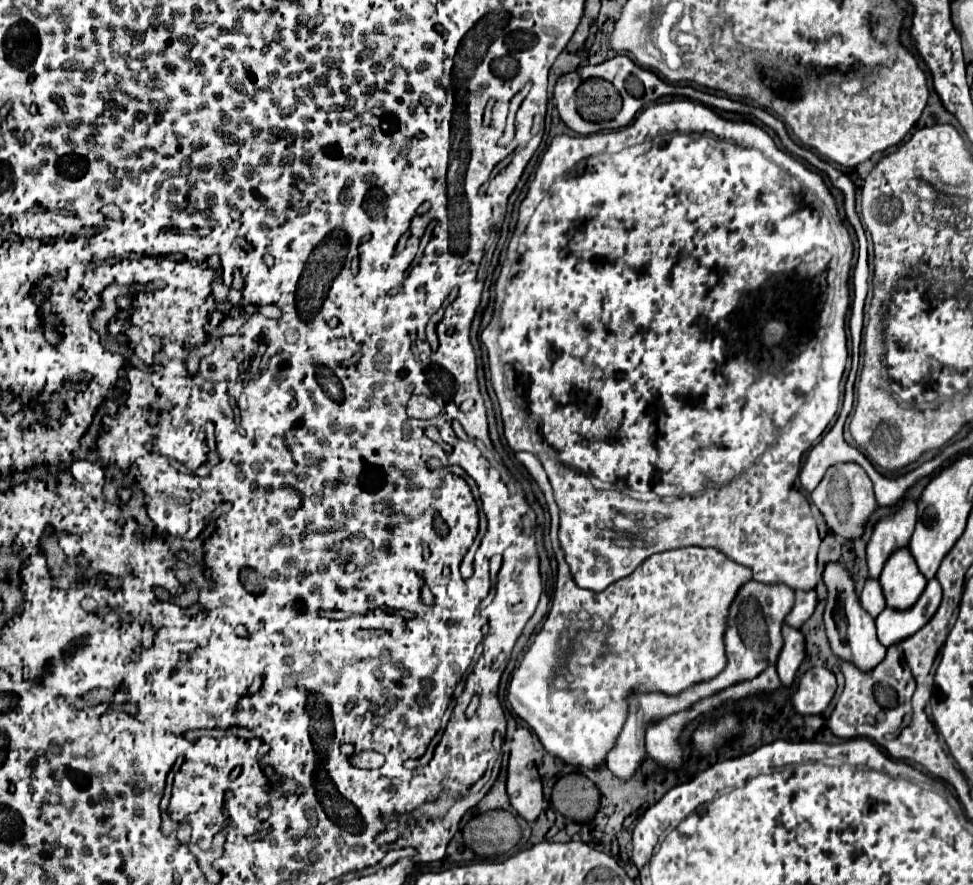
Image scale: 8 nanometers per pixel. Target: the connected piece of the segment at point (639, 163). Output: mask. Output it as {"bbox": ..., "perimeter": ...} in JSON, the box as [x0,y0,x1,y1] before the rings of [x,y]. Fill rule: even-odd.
{"bbox":[480,100,852,592],"perimeter":[[[676,100],[676,102],[672,102],[672,104],[668,104],[668,110],[666,110],[666,108],[664,108],[664,110],[662,110],[662,112],[660,112],[660,116],[658,116],[658,114],[656,114],[656,118],[654,118],[654,116],[652,116],[652,122],[650,122],[650,120],[646,120],[646,116],[644,116],[644,112],[642,112],[642,114],[640,114],[640,116],[638,116],[638,120],[634,120],[634,122],[632,122],[632,124],[630,124],[630,126],[626,126],[626,128],[618,128],[618,130],[602,130],[602,132],[598,132],[598,133],[594,133],[594,134],[592,134],[592,135],[589,135],[589,136],[588,136],[588,138],[586,138],[586,136],[566,136],[566,134],[562,134],[562,136],[556,136],[556,140],[552,140],[552,142],[550,142],[550,146],[548,146],[548,150],[546,150],[546,154],[544,154],[544,156],[542,156],[542,160],[540,160],[540,163],[539,163],[539,164],[538,164],[538,168],[537,168],[537,170],[536,170],[536,172],[535,172],[535,176],[534,176],[534,179],[533,179],[533,182],[531,182],[531,183],[530,183],[530,184],[529,184],[529,190],[528,190],[528,196],[526,196],[526,197],[525,197],[525,199],[524,199],[524,200],[523,200],[523,201],[522,201],[522,203],[521,203],[521,205],[520,205],[520,208],[519,208],[519,217],[518,217],[518,221],[517,221],[517,224],[516,224],[516,228],[515,228],[515,230],[514,230],[514,234],[513,234],[513,235],[512,235],[512,237],[511,237],[511,239],[510,239],[510,242],[509,242],[509,245],[508,245],[508,248],[507,248],[507,251],[506,251],[506,257],[505,257],[505,260],[504,260],[504,261],[503,261],[503,263],[502,263],[502,264],[501,264],[501,267],[500,267],[500,274],[499,274],[499,277],[498,277],[498,278],[497,278],[497,280],[496,280],[496,281],[495,281],[495,284],[494,284],[494,287],[493,287],[493,288],[494,288],[494,292],[495,292],[495,305],[494,305],[494,306],[495,306],[495,309],[494,309],[494,313],[493,313],[493,317],[492,317],[492,320],[491,320],[491,322],[490,322],[490,323],[489,323],[489,324],[488,324],[488,326],[487,326],[487,327],[486,327],[486,328],[485,328],[485,329],[483,329],[483,330],[482,330],[482,331],[481,331],[481,333],[480,333],[480,340],[481,340],[481,342],[482,342],[482,343],[483,343],[483,346],[484,346],[484,347],[485,347],[485,349],[486,349],[486,351],[487,351],[487,356],[488,356],[488,361],[489,361],[489,368],[490,368],[490,373],[491,373],[491,381],[492,381],[492,386],[494,386],[494,390],[496,390],[496,396],[497,396],[497,399],[498,399],[498,403],[499,403],[499,406],[500,406],[500,412],[501,412],[501,419],[502,419],[502,422],[503,422],[503,426],[504,426],[504,436],[506,436],[506,440],[508,440],[508,444],[510,444],[510,448],[512,448],[512,450],[514,450],[514,452],[520,452],[520,450],[528,450],[528,452],[534,452],[534,454],[536,454],[536,456],[538,456],[538,458],[540,458],[540,462],[542,462],[542,464],[544,464],[544,468],[546,468],[546,474],[548,474],[548,478],[550,478],[550,484],[552,484],[552,488],[554,488],[554,498],[556,498],[556,504],[558,504],[558,508],[560,508],[560,534],[558,534],[558,536],[560,536],[560,544],[562,544],[562,548],[564,548],[564,554],[566,554],[566,562],[568,562],[568,566],[570,566],[570,570],[572,570],[572,576],[574,576],[574,582],[576,582],[576,584],[578,584],[578,586],[580,586],[580,588],[588,588],[588,590],[594,590],[594,592],[602,592],[602,590],[606,590],[606,588],[608,588],[608,586],[610,586],[610,584],[614,584],[614,582],[616,582],[616,580],[620,580],[620,578],[624,578],[624,576],[628,576],[628,574],[632,574],[632,572],[634,572],[634,570],[636,570],[636,568],[638,568],[638,566],[640,566],[640,564],[642,564],[642,562],[644,562],[644,560],[646,560],[646,558],[648,558],[648,556],[652,556],[652,554],[656,554],[656,552],[666,552],[666,550],[674,550],[674,548],[684,548],[684,546],[702,546],[702,548],[718,548],[718,550],[722,550],[722,552],[724,552],[724,554],[726,554],[726,556],[730,556],[730,558],[732,558],[732,560],[736,560],[736,562],[738,562],[738,564],[744,564],[744,566],[748,566],[748,568],[750,568],[750,570],[752,570],[752,574],[754,574],[754,580],[756,580],[756,582],[762,582],[762,584],[788,584],[788,586],[790,586],[790,588],[792,588],[792,590],[804,590],[804,592],[808,592],[808,590],[814,590],[814,588],[816,588],[816,584],[818,584],[818,582],[820,582],[820,578],[818,578],[818,566],[816,566],[816,556],[818,556],[818,546],[820,546],[820,536],[818,536],[818,528],[816,528],[816,522],[814,522],[814,518],[812,518],[812,512],[810,512],[810,504],[808,504],[808,500],[806,500],[806,496],[802,496],[802,492],[800,492],[800,490],[798,490],[798,488],[796,488],[796,480],[798,480],[798,474],[800,474],[800,464],[802,464],[802,456],[804,456],[804,454],[806,454],[806,450],[810,450],[810,448],[812,448],[812,446],[814,446],[814,444],[818,444],[818,440],[820,440],[820,436],[822,436],[822,432],[824,432],[824,430],[826,430],[826,426],[828,426],[828,424],[830,424],[830,422],[832,422],[832,418],[834,418],[834,414],[836,414],[836,412],[838,412],[838,400],[840,400],[840,380],[842,380],[842,374],[844,374],[844,368],[846,368],[846,358],[848,358],[848,350],[846,350],[846,330],[844,330],[844,316],[846,316],[846,312],[848,312],[848,306],[850,306],[850,300],[848,300],[848,272],[850,272],[850,260],[852,260],[852,242],[850,242],[850,236],[848,236],[848,232],[846,232],[846,228],[844,228],[844,226],[842,226],[842,222],[840,222],[840,218],[838,218],[838,210],[836,210],[836,204],[834,204],[834,198],[832,198],[832,194],[830,194],[830,190],[828,190],[828,188],[826,188],[826,184],[824,184],[824,180],[822,180],[822,176],[820,176],[820,174],[816,174],[816,172],[812,172],[812,170],[808,170],[808,168],[806,168],[806,166],[804,166],[804,164],[800,164],[800,162],[798,162],[798,160],[796,160],[796,158],[794,158],[794,156],[790,156],[790,154],[788,154],[788,152],[784,152],[784,150],[780,150],[780,148],[778,148],[778,146],[776,146],[776,144],[774,144],[774,140],[772,140],[772,138],[770,138],[770,136],[768,136],[768,134],[766,134],[766,132],[764,132],[764,130],[762,130],[762,128],[758,128],[758,126],[756,126],[756,124],[752,124],[752,122],[744,122],[744,120],[736,120],[736,122],[732,122],[732,120],[724,120],[724,118],[722,118],[722,116],[718,116],[718,114],[716,114],[716,112],[714,112],[714,110],[712,110],[712,108],[708,108],[708,106],[704,106],[704,104],[698,104],[698,102],[692,102],[692,100]],[[724,220],[732,220],[732,222],[736,222],[736,228],[732,228],[732,234],[736,234],[736,236],[724,236]],[[776,274],[795,274],[795,276],[796,276],[796,275],[797,275],[797,276],[796,276],[796,277],[799,277],[799,278],[796,278],[796,279],[800,279],[800,280],[798,280],[798,281],[800,281],[800,282],[799,282],[799,283],[800,283],[800,284],[802,284],[802,286],[804,286],[804,290],[805,290],[805,294],[806,294],[806,293],[813,293],[813,294],[812,294],[812,295],[813,295],[813,296],[816,296],[816,298],[815,298],[815,299],[816,299],[816,300],[815,300],[815,302],[814,302],[814,303],[813,303],[813,306],[812,306],[812,304],[810,304],[810,308],[808,308],[808,306],[804,306],[804,304],[802,304],[802,302],[800,302],[800,306],[796,306],[796,294],[794,294],[794,288],[788,288],[788,290],[784,290],[784,288],[770,288],[770,286],[768,286],[768,284],[776,284]],[[788,312],[792,312],[792,320],[796,320],[796,324],[784,324],[784,328],[778,328],[778,330],[776,330],[776,320],[784,320],[784,322],[786,322],[786,320],[788,320]],[[652,530],[654,530],[654,534],[648,534],[648,538],[644,538],[644,540],[642,540],[642,538],[638,538],[638,536],[640,536],[640,532],[652,532]]]}

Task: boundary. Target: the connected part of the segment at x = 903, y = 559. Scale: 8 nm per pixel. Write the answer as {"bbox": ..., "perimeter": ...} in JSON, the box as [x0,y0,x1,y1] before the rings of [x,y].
{"bbox":[880,548,926,612],"perimeter":[[[902,548],[888,558],[880,576],[880,586],[888,608],[902,612],[916,604],[926,588],[926,580],[918,572],[908,548]]]}

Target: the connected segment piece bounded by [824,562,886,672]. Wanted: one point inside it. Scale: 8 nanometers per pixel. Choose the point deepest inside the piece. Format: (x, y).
(852, 633)

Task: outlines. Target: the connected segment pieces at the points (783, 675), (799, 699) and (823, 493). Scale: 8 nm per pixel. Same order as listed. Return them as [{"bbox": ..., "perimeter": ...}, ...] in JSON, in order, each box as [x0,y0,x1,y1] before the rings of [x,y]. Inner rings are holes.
[{"bbox":[778,624,806,688],"perimeter":[[[784,624],[784,648],[780,652],[780,658],[778,658],[778,676],[782,680],[782,684],[786,688],[790,688],[794,684],[794,678],[796,678],[796,672],[800,668],[800,664],[804,662],[806,658],[806,642],[804,642],[804,636],[800,630],[794,630],[790,626]]]},{"bbox":[792,668,836,714],"perimeter":[[[826,668],[808,670],[792,696],[792,706],[800,714],[820,714],[836,692],[836,676]]]},{"bbox":[810,464,876,540],"perimeter":[[[838,464],[832,466],[824,480],[818,484],[818,488],[810,494],[812,502],[816,504],[816,508],[822,512],[826,526],[846,538],[846,540],[856,540],[864,534],[864,528],[870,520],[870,516],[876,510],[876,500],[874,500],[874,490],[872,490],[872,482],[868,478],[868,474],[858,466],[858,464]]]}]

